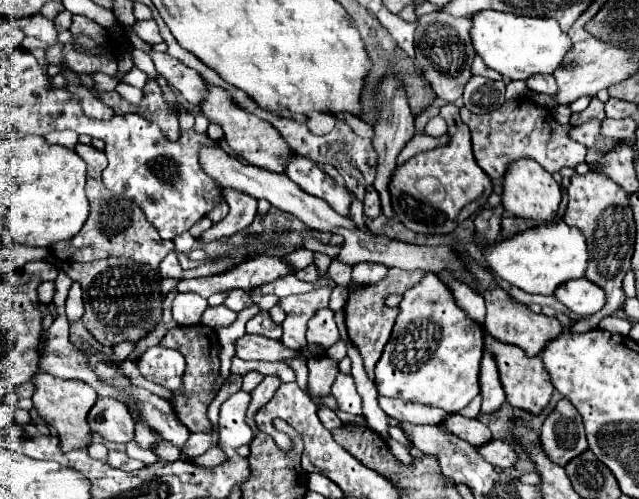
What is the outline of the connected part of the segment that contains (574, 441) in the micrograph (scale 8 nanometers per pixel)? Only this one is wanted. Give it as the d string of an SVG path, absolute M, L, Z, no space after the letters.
M559 400L555 410L545 418L541 426L541 444L547 450L549 458L561 466L587 450L581 416L569 400Z

